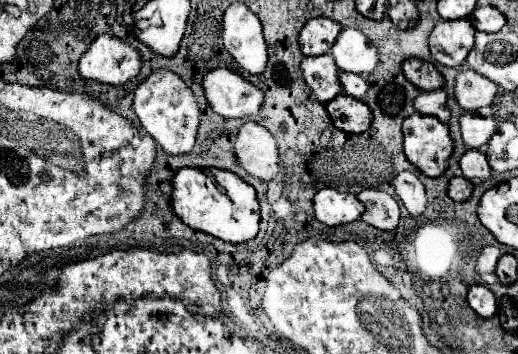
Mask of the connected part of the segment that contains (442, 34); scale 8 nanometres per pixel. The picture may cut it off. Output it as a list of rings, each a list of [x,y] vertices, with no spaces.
[[[470,20],[438,22],[430,34],[430,52],[444,66],[460,66],[474,46],[474,26]]]

